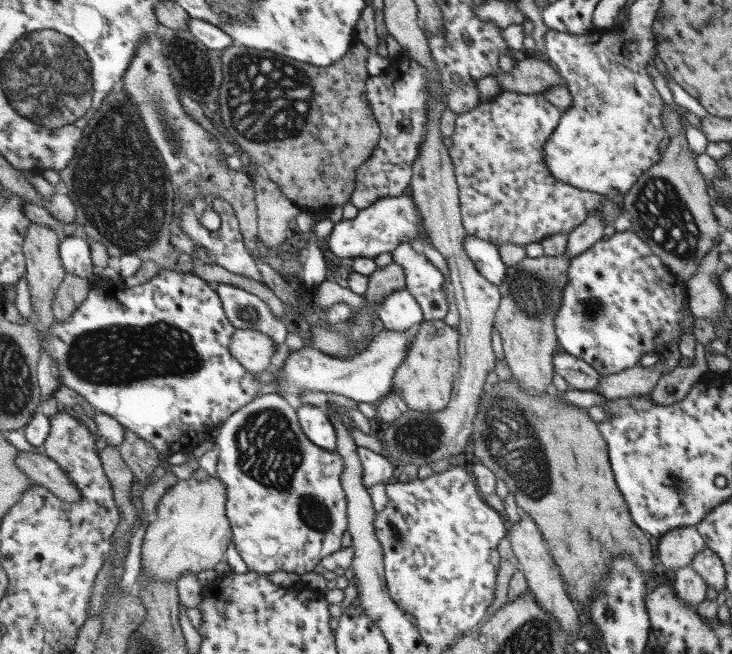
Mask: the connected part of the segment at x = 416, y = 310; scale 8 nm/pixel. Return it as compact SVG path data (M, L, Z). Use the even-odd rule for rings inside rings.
M406 288L393 292L375 309L379 313L380 326L387 330L405 332L426 320L417 298Z

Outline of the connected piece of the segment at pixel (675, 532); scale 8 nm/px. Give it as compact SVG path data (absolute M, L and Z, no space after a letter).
M693 525L671 529L658 537L657 552L659 561L669 575L679 567L690 564L695 554L705 547L701 535Z

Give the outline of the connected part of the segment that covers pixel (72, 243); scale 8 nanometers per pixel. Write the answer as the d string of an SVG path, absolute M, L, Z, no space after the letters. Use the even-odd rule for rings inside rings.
M73 235L65 237L62 240L61 252L67 273L90 279L96 277L97 268L93 266L91 248L89 248L87 240Z

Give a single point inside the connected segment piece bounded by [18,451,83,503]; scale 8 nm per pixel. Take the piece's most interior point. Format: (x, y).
(41, 468)

